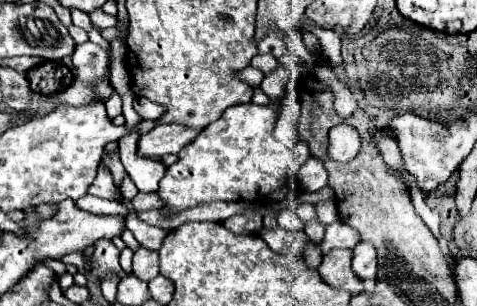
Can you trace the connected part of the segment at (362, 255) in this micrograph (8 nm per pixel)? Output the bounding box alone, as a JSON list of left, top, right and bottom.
[352,243,378,279]

